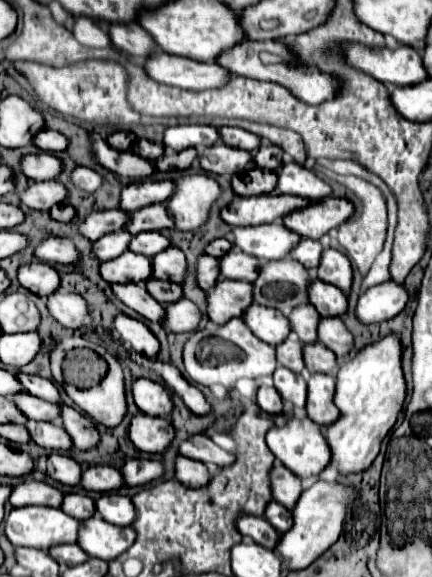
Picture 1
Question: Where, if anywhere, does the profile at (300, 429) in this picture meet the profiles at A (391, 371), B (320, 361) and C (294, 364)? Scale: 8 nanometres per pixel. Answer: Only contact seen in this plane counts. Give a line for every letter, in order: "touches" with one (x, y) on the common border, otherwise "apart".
A: touches (327, 445)
B: apart
C: apart

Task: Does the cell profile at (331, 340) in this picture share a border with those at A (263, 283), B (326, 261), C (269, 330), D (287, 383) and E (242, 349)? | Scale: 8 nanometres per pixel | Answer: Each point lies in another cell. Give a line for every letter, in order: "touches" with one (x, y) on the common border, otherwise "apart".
A: apart
B: apart
C: apart
D: apart
E: apart

